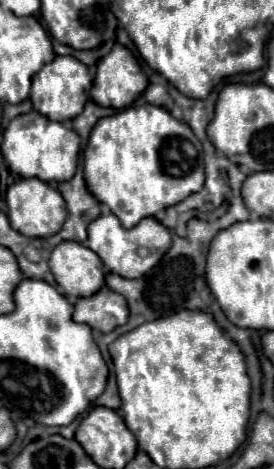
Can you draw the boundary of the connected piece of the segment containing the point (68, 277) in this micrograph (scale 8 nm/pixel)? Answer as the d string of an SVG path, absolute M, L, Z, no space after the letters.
M61 242L49 258L49 268L55 276L55 282L65 290L65 296L81 298L81 296L93 296L103 284L105 284L105 268L101 258L89 250L87 246L79 242Z

